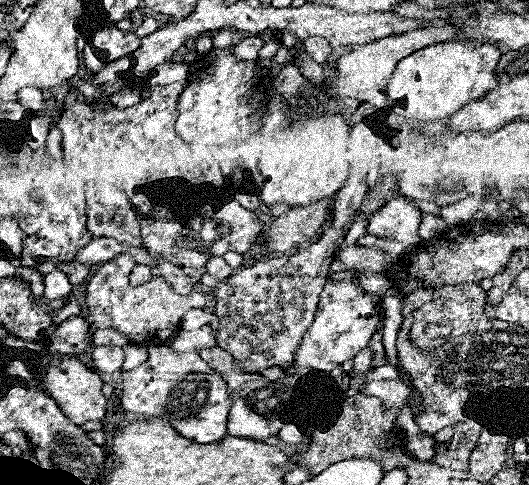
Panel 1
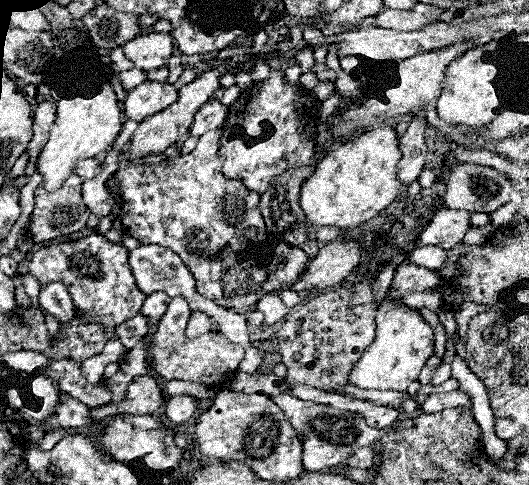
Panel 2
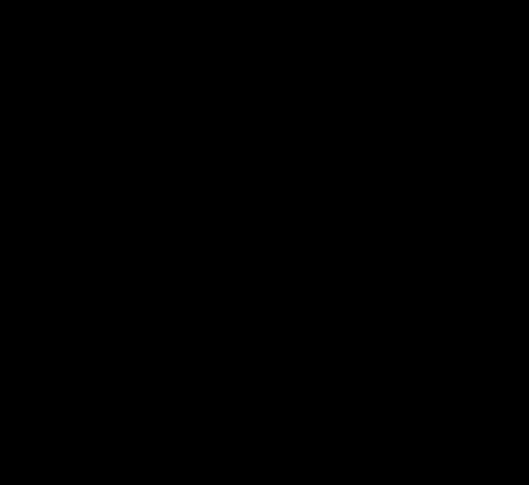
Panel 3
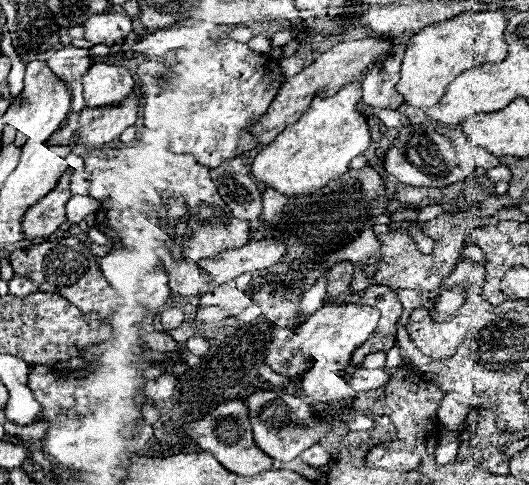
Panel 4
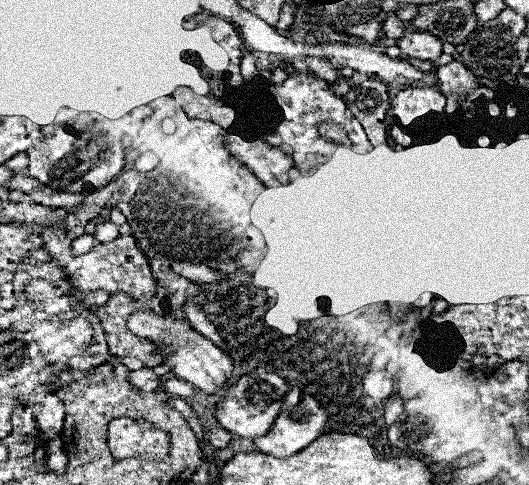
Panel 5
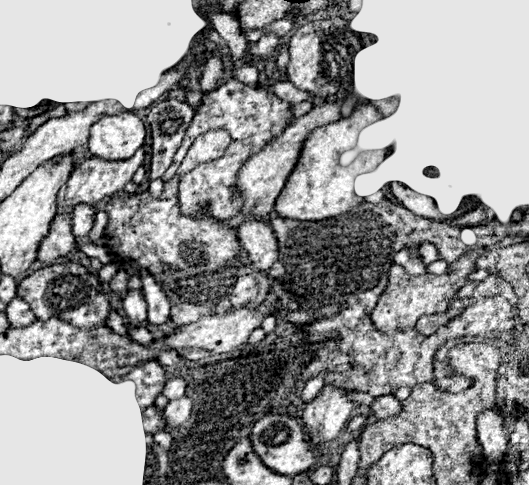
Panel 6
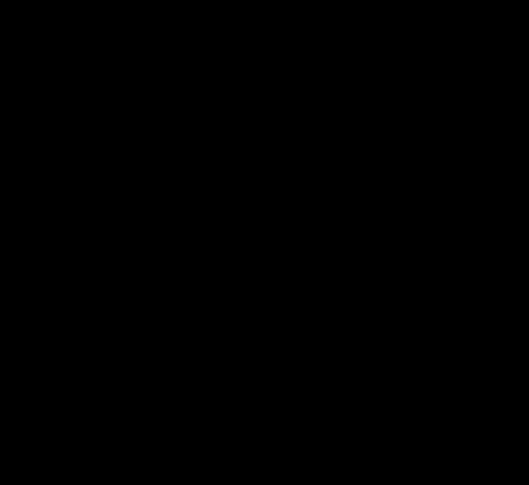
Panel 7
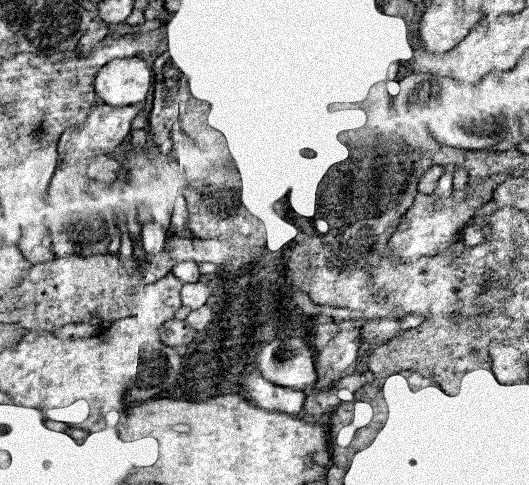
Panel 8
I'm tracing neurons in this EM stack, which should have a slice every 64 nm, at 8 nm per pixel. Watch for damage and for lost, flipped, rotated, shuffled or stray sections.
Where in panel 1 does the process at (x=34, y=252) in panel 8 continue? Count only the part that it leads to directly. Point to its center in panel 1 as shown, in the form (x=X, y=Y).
(x=6, y=231)

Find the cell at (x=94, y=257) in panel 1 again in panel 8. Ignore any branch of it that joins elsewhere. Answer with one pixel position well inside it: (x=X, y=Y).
(x=154, y=237)

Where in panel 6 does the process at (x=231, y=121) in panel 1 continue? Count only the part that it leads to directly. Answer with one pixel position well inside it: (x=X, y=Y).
(x=254, y=115)

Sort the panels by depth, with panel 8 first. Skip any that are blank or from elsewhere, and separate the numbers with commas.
8, 6, 5, 4, 2, 1

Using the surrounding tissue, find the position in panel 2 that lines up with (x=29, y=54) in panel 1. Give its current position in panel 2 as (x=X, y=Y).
(x=70, y=119)

